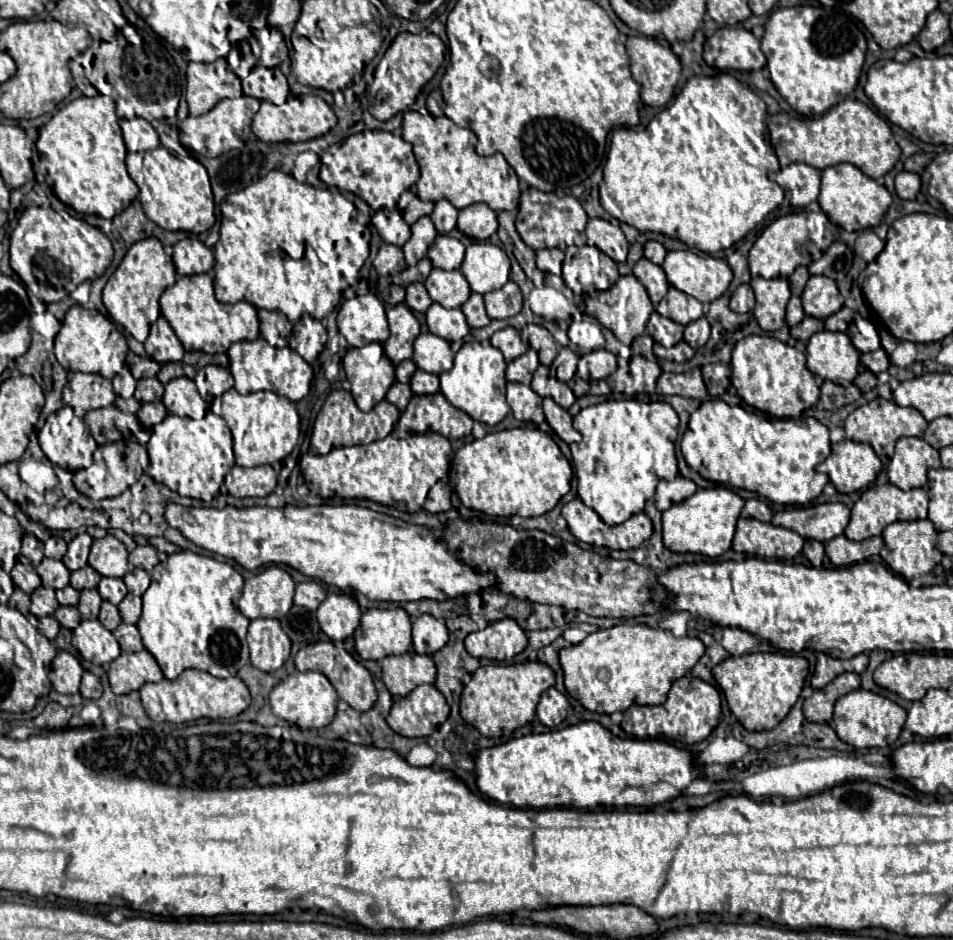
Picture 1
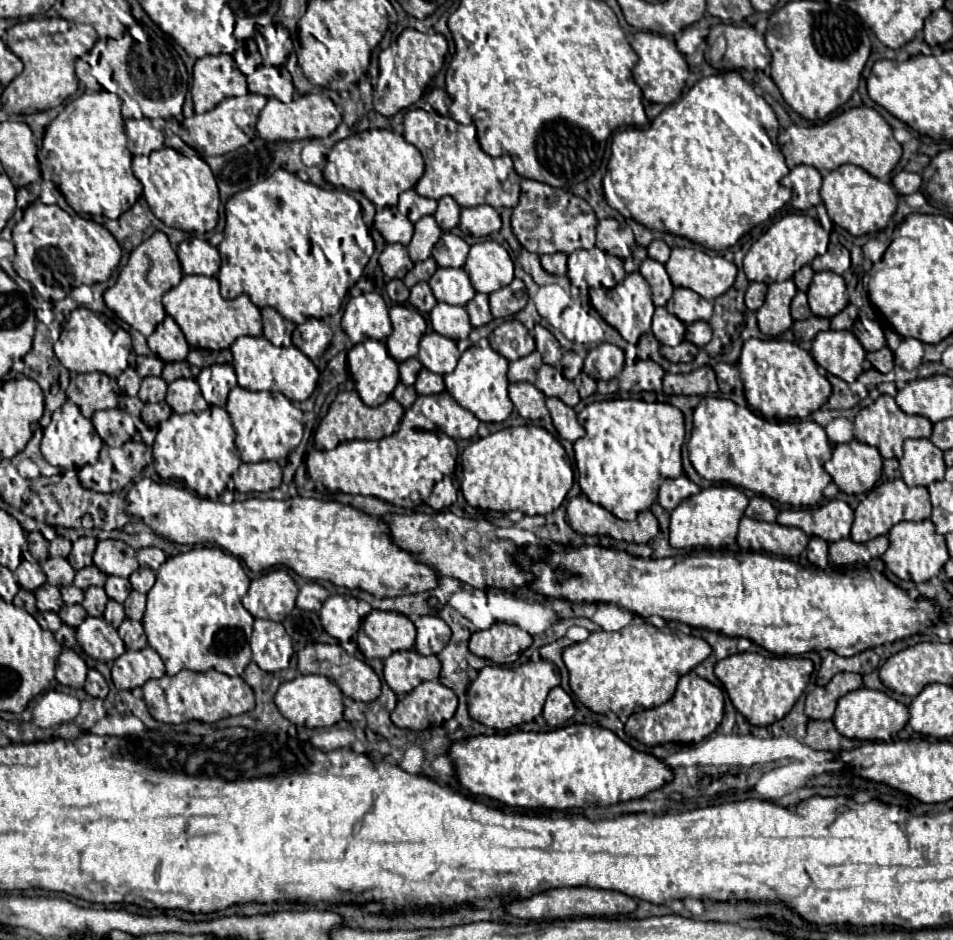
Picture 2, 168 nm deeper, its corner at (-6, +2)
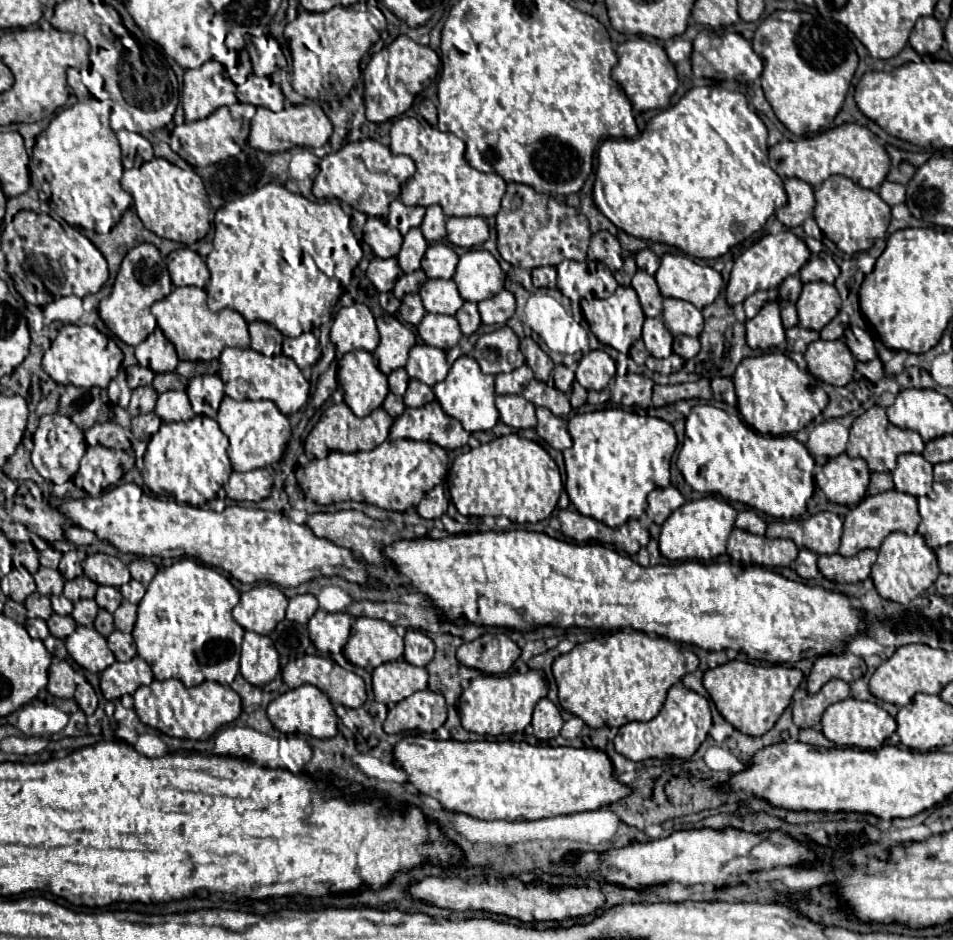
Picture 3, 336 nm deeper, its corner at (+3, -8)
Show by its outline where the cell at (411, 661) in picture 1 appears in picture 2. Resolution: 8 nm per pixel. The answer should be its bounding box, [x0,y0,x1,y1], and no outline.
[384,650,440,696]

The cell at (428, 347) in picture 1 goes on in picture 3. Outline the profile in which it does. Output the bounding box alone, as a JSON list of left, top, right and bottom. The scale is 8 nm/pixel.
[405,344,449,386]

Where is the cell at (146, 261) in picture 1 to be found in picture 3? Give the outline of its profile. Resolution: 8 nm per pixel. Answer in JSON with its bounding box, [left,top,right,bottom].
[99,244,173,346]

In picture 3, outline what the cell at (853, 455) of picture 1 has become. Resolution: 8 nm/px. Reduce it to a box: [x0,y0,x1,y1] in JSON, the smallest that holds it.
[815,454,871,506]

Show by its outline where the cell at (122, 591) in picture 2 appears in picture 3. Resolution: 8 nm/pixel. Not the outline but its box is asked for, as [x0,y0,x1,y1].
[95,586,123,612]

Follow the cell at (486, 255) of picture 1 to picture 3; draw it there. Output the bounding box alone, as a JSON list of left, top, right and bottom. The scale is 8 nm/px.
[453,250,505,302]

